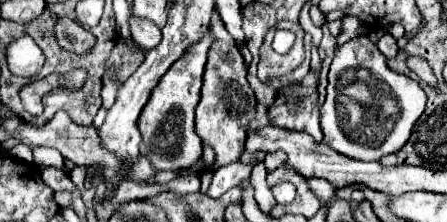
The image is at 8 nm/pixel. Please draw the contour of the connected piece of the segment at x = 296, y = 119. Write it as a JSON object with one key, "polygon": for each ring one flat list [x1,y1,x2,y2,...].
{"polygon":[[313,72,305,76,303,82,283,88,269,108,269,120,281,128,303,130,311,134,317,142,323,140,317,110,317,82]]}

